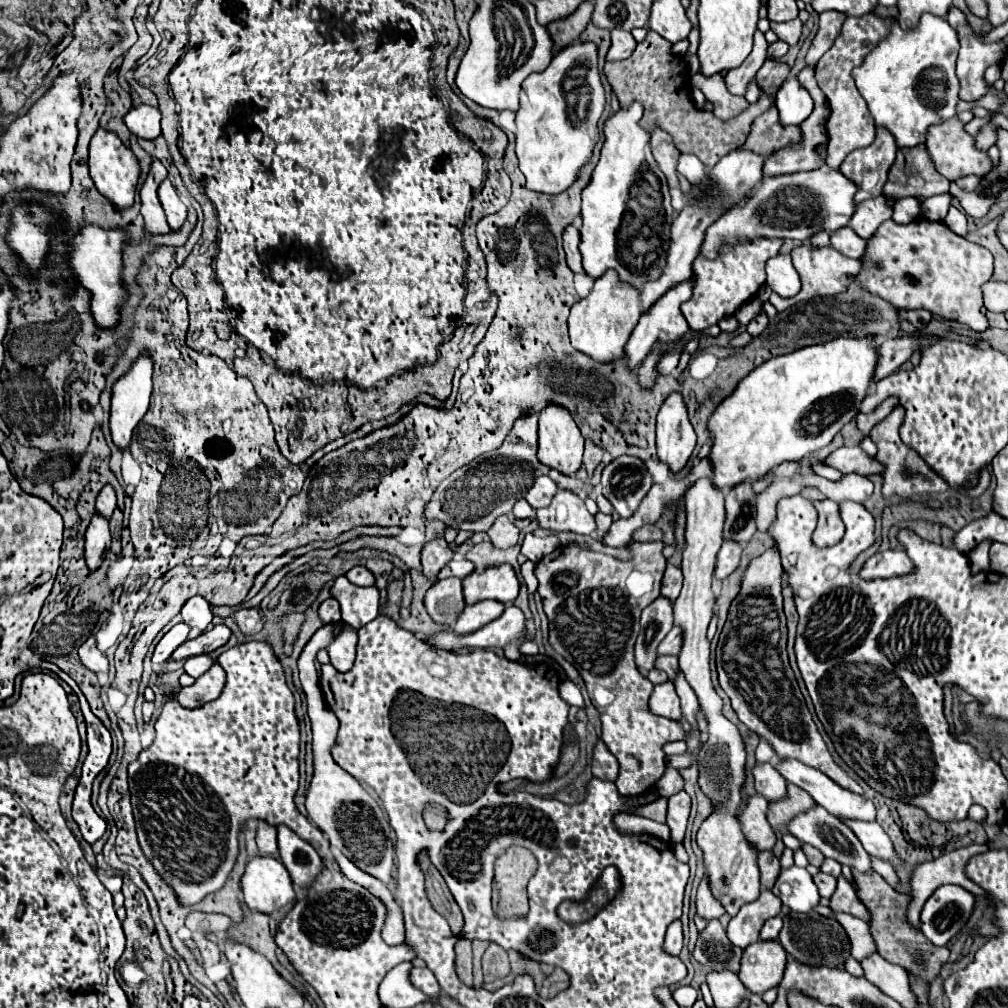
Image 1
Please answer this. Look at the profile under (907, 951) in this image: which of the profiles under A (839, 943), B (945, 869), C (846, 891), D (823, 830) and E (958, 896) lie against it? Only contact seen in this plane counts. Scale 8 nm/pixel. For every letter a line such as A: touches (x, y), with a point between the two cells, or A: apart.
A: apart
B: touches (907, 911)
C: touches (864, 907)
D: touches (862, 872)
E: touches (930, 940)

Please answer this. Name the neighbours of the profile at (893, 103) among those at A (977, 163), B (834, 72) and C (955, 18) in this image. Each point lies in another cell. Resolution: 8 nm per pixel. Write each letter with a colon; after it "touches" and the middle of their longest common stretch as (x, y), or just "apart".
A: touches (936, 125)
B: touches (855, 81)
C: touches (951, 25)

